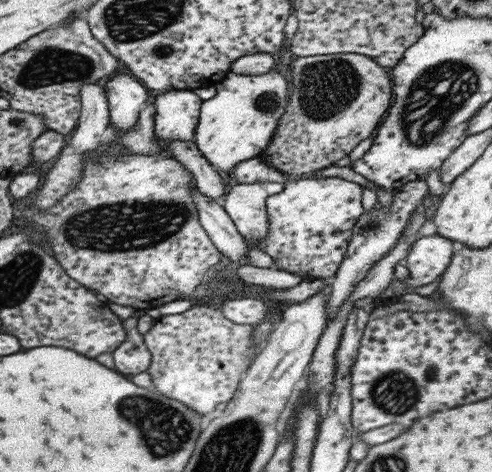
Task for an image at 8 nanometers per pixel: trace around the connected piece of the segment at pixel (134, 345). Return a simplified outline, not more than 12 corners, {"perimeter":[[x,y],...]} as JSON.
{"perimeter":[[136,316],[123,320],[124,342],[111,353],[122,375],[147,372],[151,352],[136,329]]}

